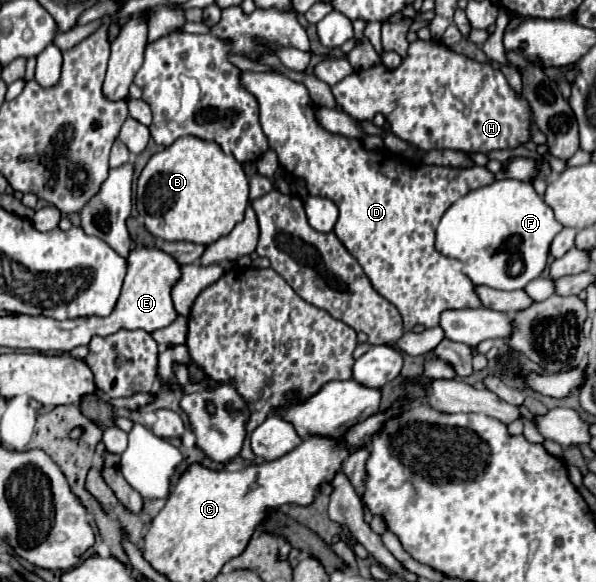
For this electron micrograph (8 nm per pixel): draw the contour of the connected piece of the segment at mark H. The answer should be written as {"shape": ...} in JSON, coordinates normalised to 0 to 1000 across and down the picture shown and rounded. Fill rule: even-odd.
{"shape":[[[696,70],[686,77],[686,88],[669,115],[649,119],[643,108],[636,108],[622,119],[596,122],[559,149],[559,163],[565,180],[599,208],[626,208],[626,201],[639,194],[656,215],[656,225],[669,239],[710,259],[760,256],[777,259],[784,266],[790,263],[817,266],[837,256],[874,253],[888,246],[894,232],[891,180],[881,167],[864,160],[844,122],[827,119],[820,108],[804,108],[773,91],[763,91],[740,70]]]}

